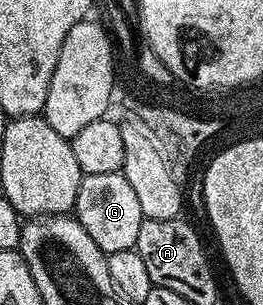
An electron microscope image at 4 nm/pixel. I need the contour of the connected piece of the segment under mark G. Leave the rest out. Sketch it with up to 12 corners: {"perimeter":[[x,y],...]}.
{"perimeter":[[122,172],[82,176],[75,216],[106,255],[143,220]]}

